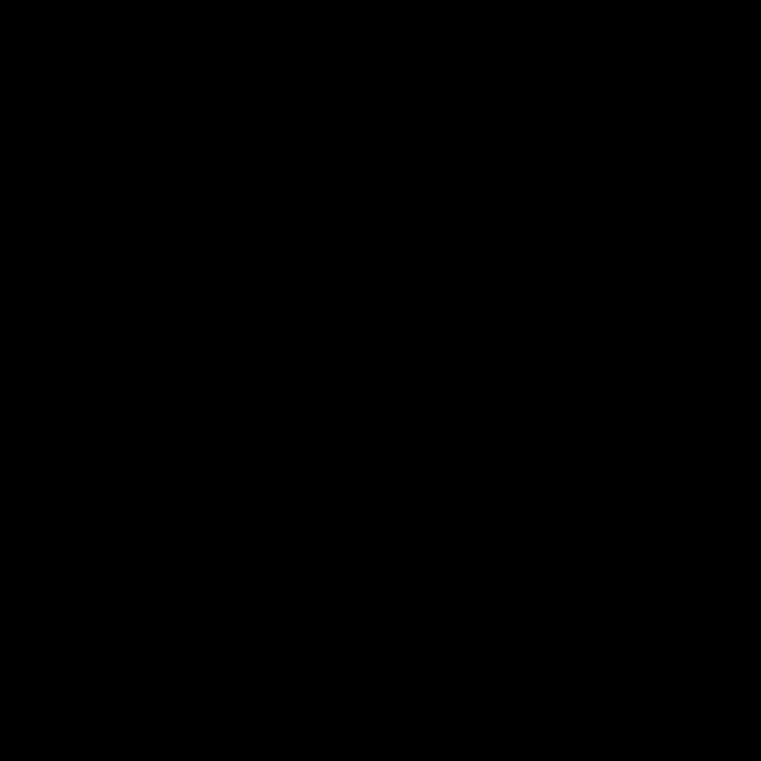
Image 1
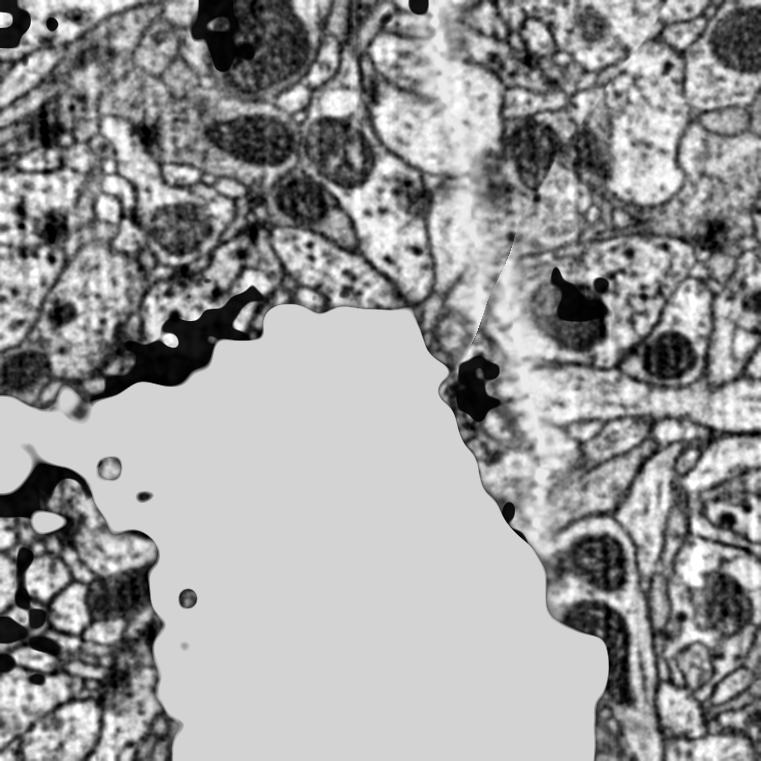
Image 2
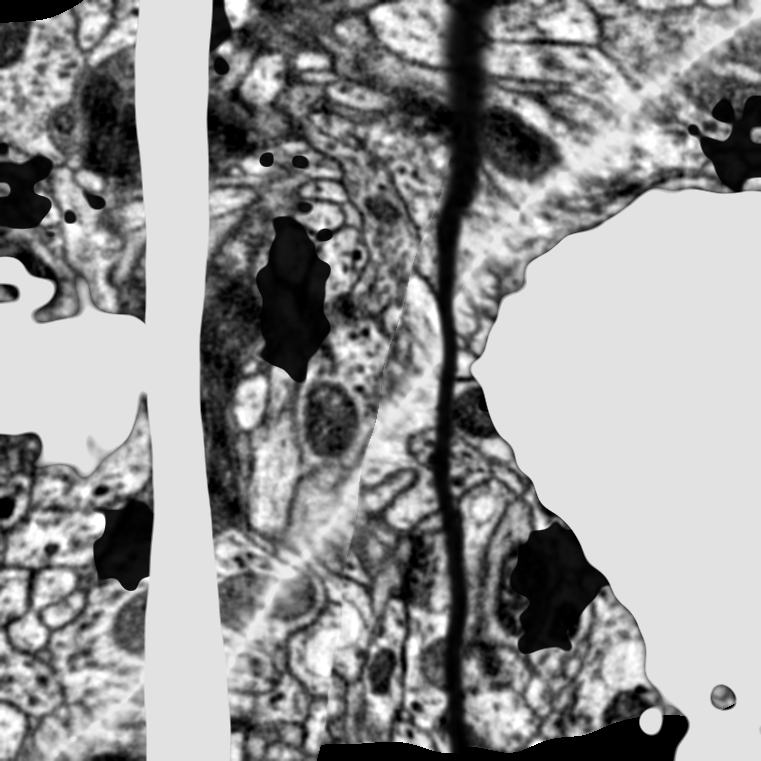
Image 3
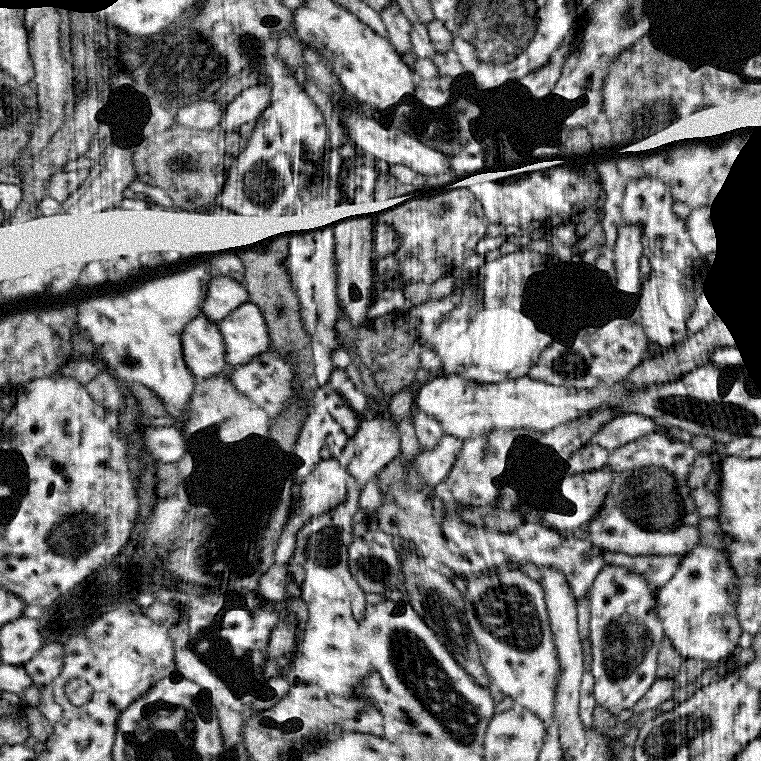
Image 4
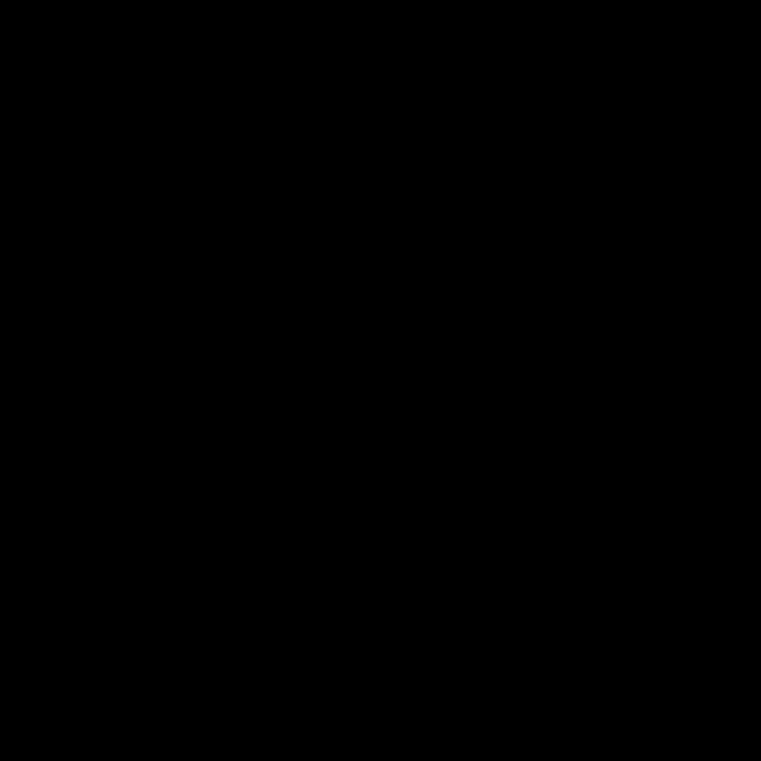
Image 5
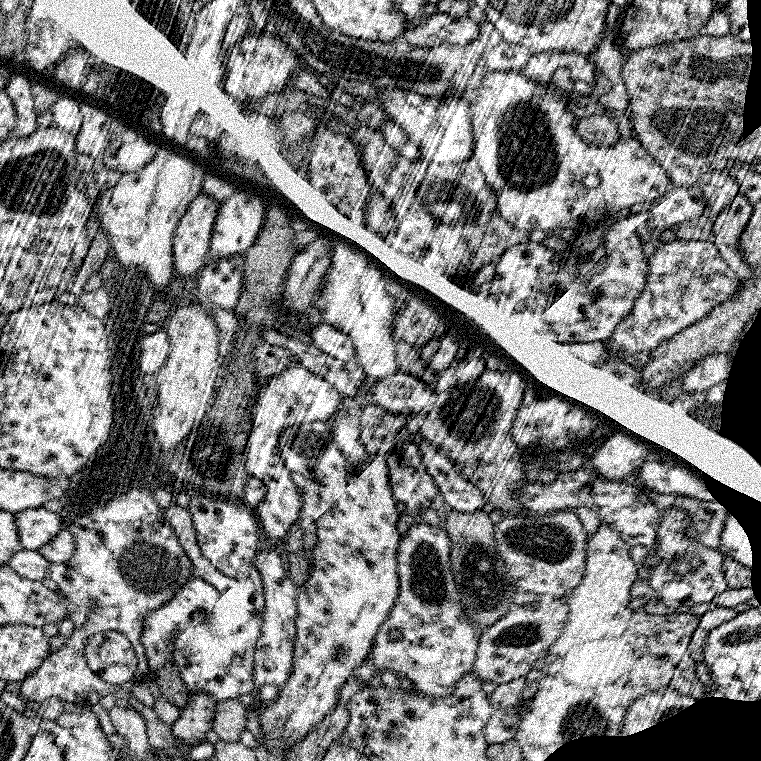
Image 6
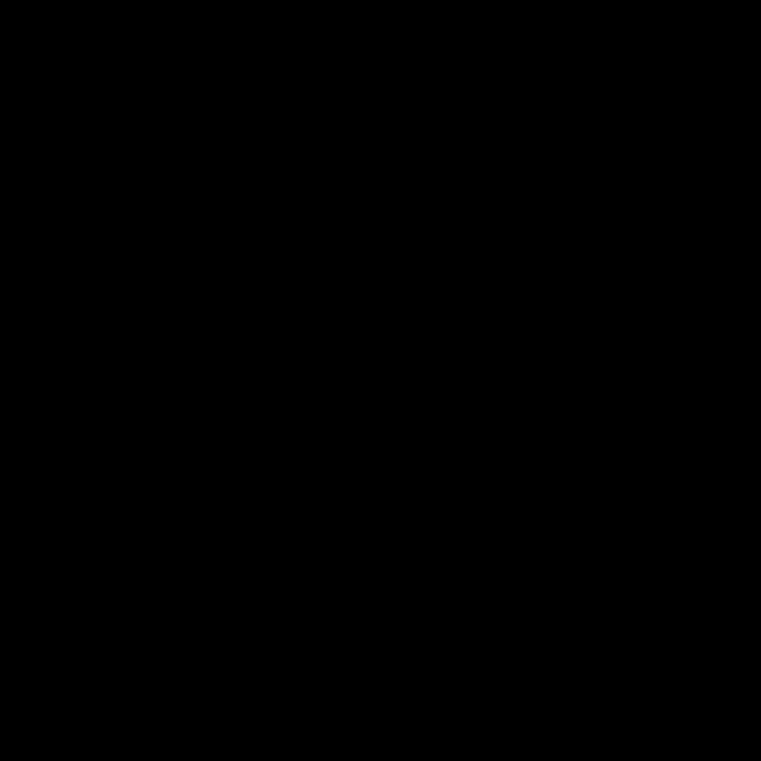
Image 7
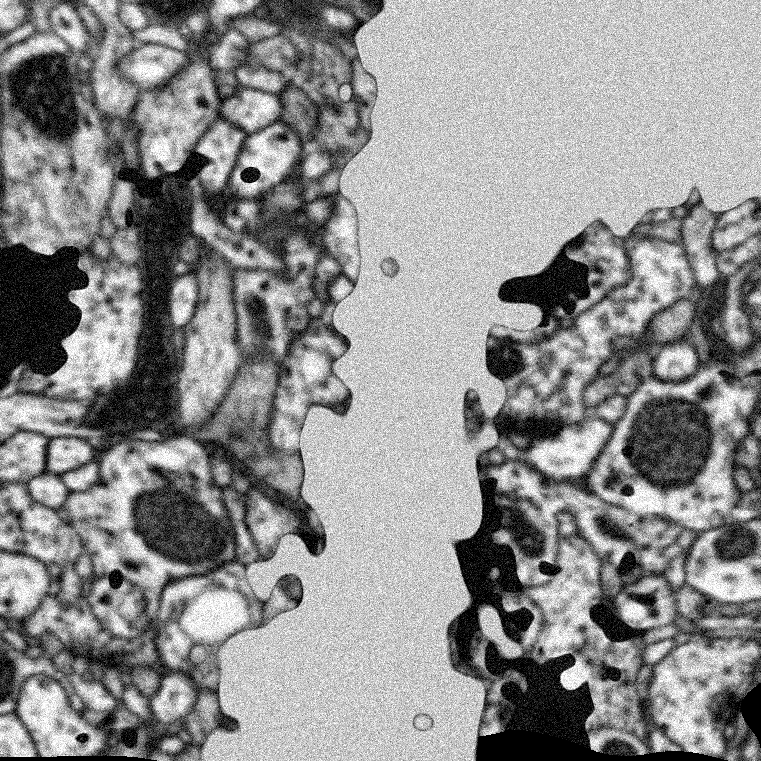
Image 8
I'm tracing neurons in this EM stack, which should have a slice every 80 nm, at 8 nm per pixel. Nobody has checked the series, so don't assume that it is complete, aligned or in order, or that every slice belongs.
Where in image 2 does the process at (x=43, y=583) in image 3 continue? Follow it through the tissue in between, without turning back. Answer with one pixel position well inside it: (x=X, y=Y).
(x=69, y=612)

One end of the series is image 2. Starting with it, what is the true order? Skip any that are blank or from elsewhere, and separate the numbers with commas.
2, 4, 6, 8, 3

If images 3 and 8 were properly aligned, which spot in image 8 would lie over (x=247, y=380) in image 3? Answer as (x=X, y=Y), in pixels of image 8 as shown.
(x=180, y=277)

